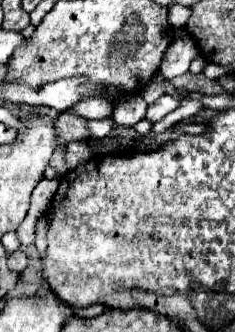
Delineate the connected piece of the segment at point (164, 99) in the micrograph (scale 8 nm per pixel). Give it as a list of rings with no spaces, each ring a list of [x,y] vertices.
[[[166,94],[166,96],[160,96],[154,104],[148,106],[144,118],[146,118],[148,122],[158,122],[158,120],[162,120],[168,112],[172,112],[174,108],[178,108],[178,104],[180,104],[180,102],[174,100],[172,96],[168,96],[168,94]]]

